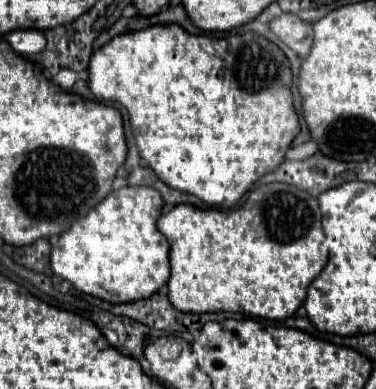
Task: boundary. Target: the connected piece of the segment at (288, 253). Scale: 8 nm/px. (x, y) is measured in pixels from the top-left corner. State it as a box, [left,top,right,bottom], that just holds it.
[157,184,329,320]

